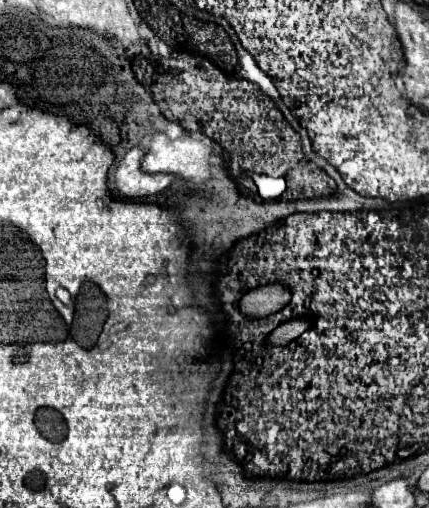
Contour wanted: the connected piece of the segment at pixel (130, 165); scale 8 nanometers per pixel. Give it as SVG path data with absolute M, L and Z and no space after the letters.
M131 148L119 166L115 168L115 190L129 200L139 200L165 190L173 176L171 174L145 174L139 170L141 148Z

